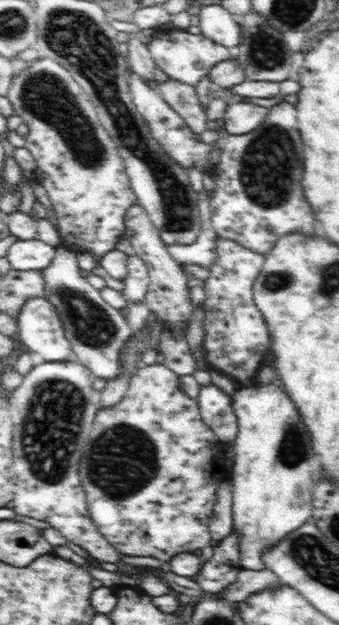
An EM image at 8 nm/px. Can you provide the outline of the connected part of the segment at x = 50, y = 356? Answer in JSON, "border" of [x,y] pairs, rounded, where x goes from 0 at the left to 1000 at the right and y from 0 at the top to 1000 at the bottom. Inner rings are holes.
{"border":[[[139,477],[88,478],[56,499],[53,538],[59,550],[127,570],[139,581],[221,576],[206,544],[195,539],[171,494]]]}

